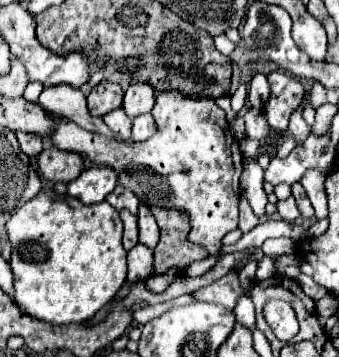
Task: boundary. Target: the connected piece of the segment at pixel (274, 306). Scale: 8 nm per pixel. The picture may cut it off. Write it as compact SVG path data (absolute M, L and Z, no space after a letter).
M270 301L264 307L264 317L280 341L290 341L299 331L294 309L286 301Z

